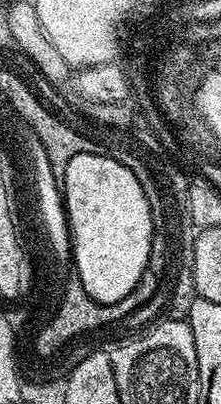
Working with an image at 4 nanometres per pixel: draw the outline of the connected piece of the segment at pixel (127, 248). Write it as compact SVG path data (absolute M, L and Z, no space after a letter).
M96 150L79 153L79 157L71 157L71 161L67 161L63 200L71 232L73 260L82 278L83 288L90 297L102 303L123 301L123 297L131 294L146 274L149 254L155 251L152 243L152 211L135 173L127 169L127 165L113 159L112 154L100 155Z

